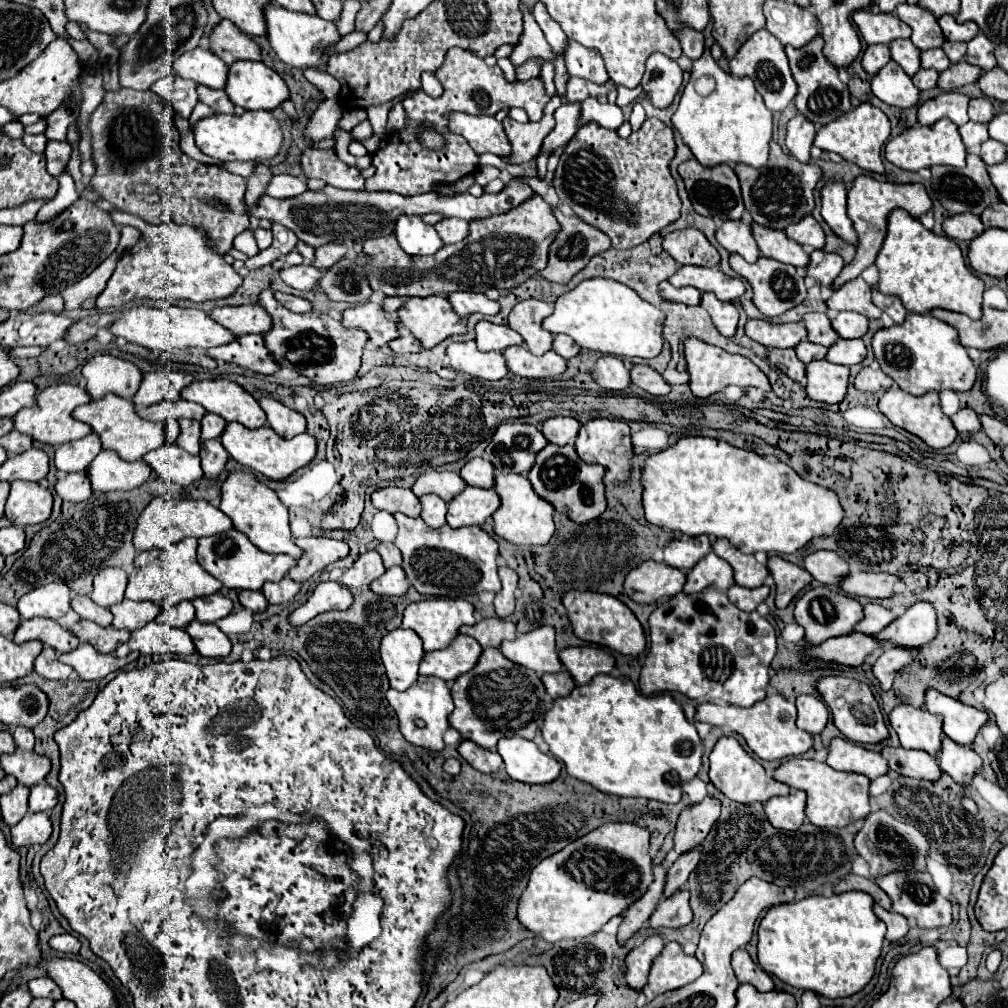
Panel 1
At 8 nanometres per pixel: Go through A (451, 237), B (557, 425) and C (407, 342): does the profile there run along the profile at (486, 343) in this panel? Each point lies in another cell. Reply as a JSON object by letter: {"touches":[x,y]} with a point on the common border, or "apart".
{"A":"apart","B":"apart","C":"apart"}

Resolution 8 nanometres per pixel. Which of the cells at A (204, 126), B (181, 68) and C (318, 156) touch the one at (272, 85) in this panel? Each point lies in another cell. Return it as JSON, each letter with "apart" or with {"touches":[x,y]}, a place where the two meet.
{"A":{"touches":[258,109]},"B":{"touches":[226,76]},"C":"apart"}

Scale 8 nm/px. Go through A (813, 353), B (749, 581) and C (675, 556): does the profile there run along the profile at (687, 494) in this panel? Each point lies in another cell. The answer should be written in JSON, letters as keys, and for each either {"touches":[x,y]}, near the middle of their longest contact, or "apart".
{"A":"apart","B":{"touches":[733,545]},"C":{"touches":[699,535]}}

